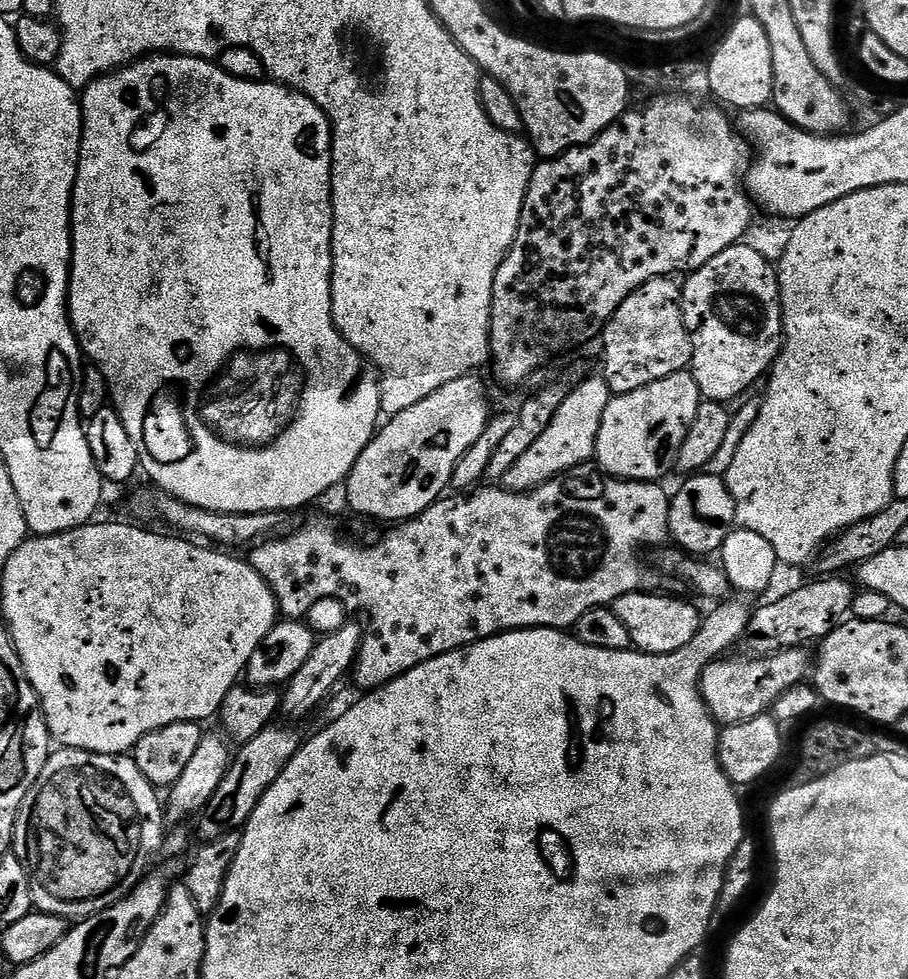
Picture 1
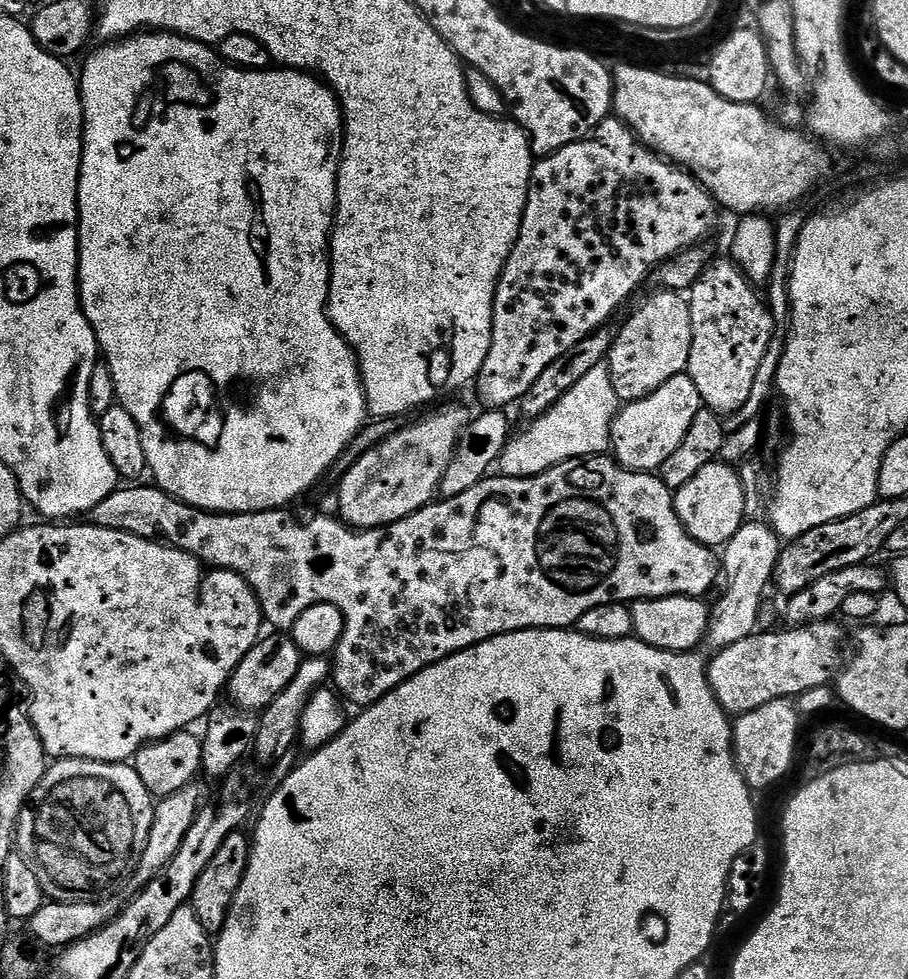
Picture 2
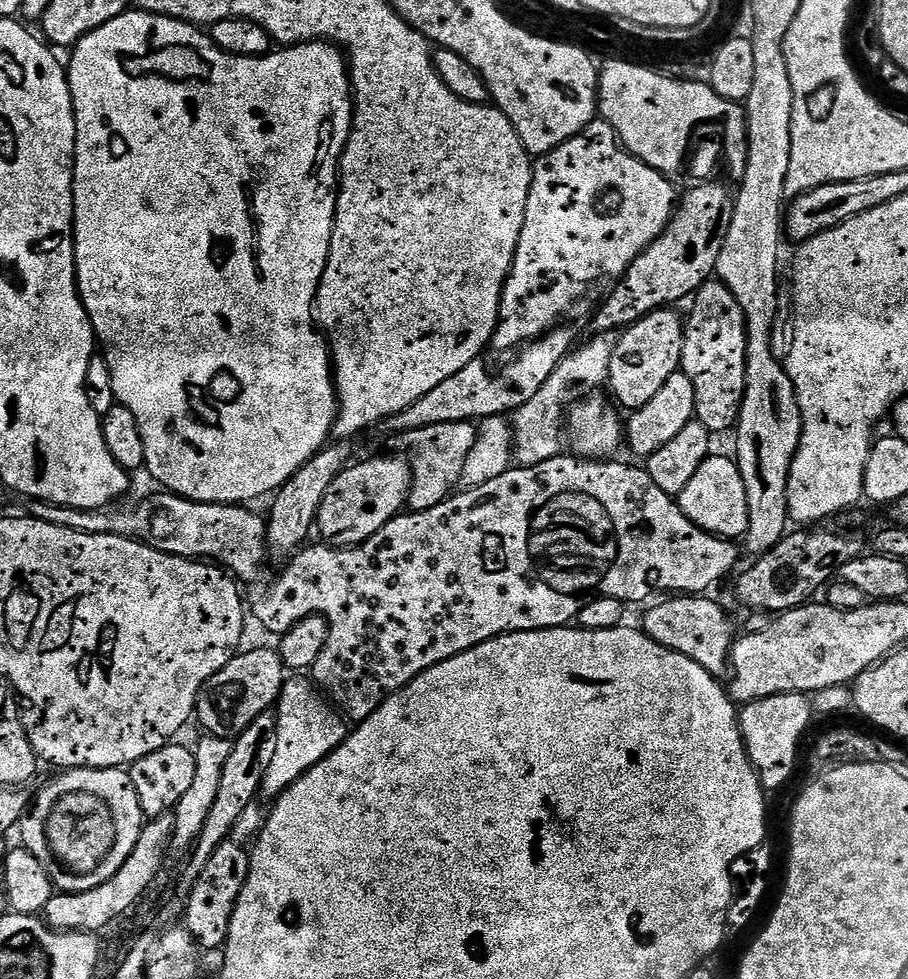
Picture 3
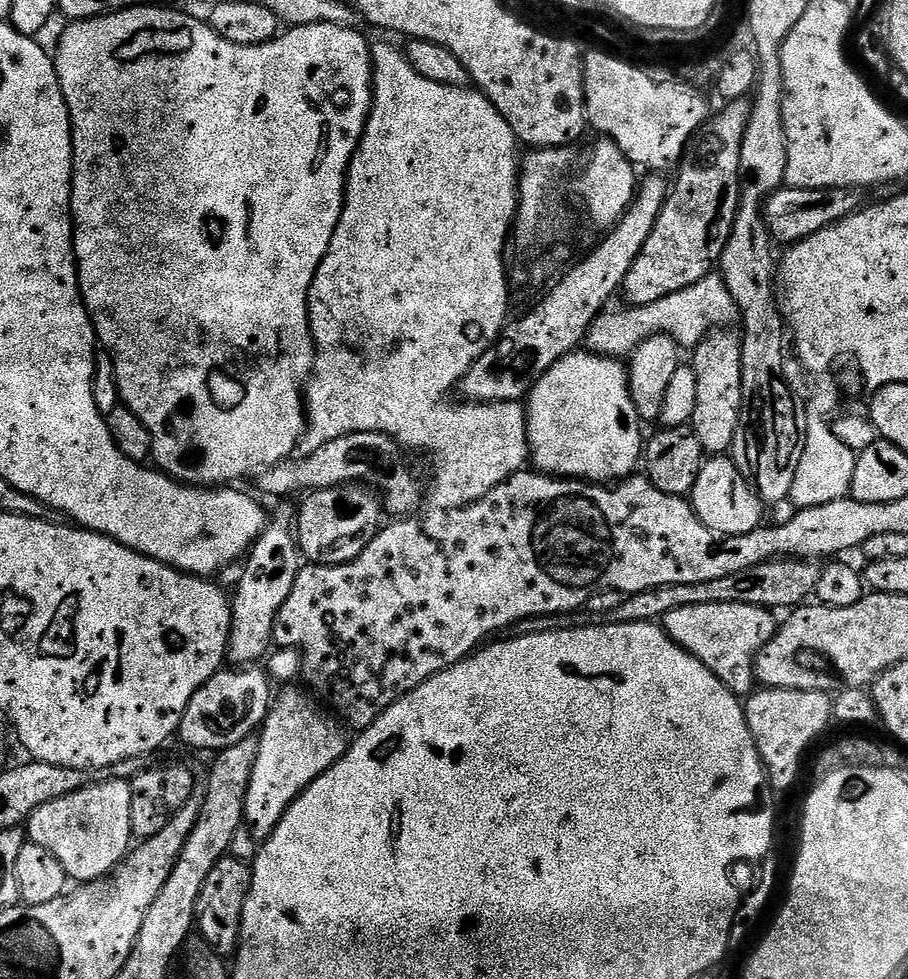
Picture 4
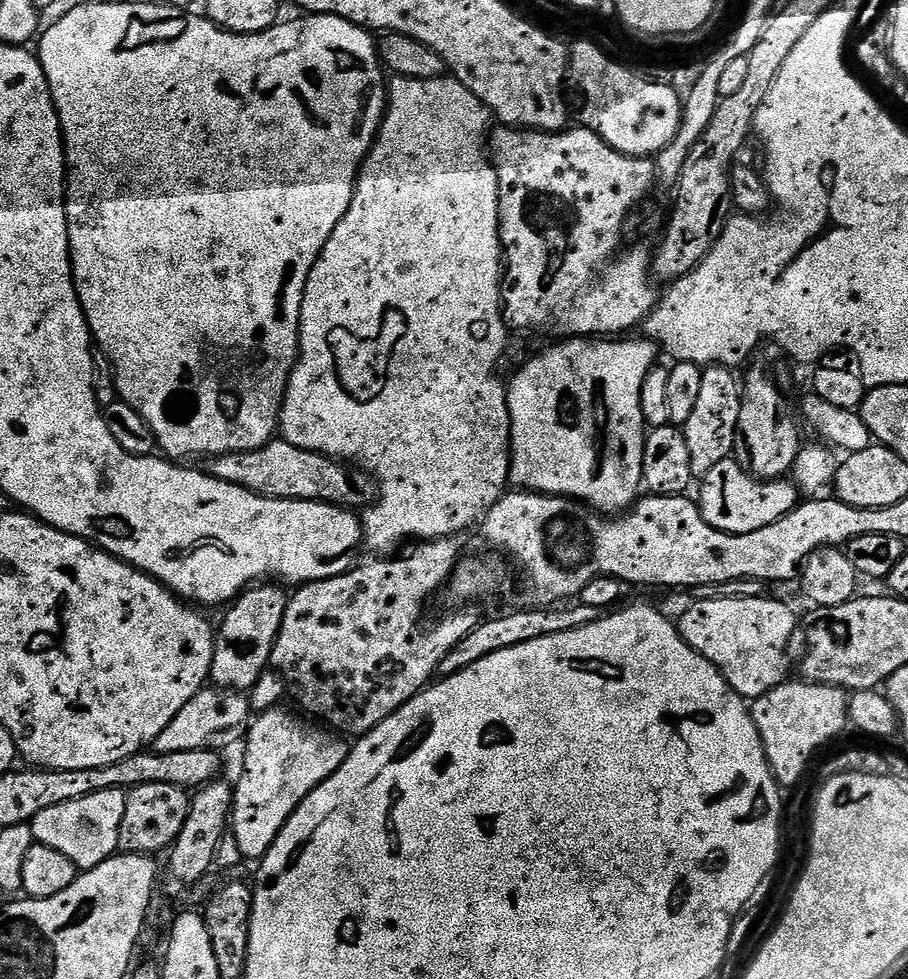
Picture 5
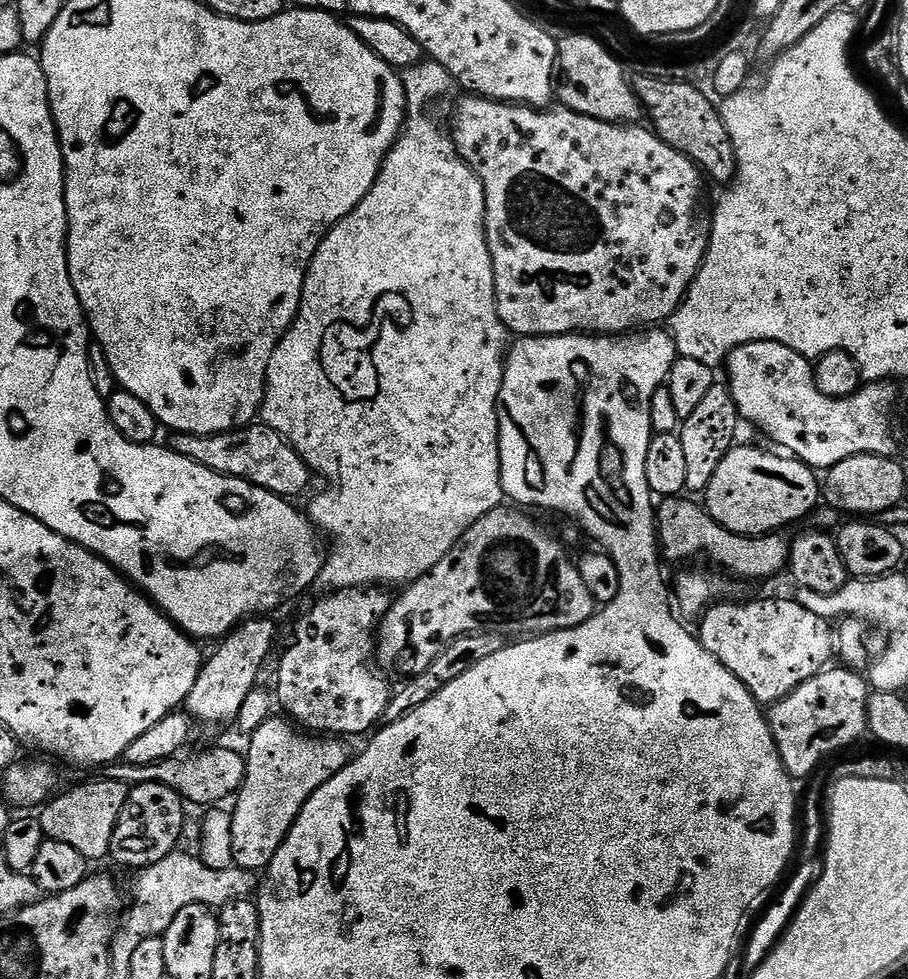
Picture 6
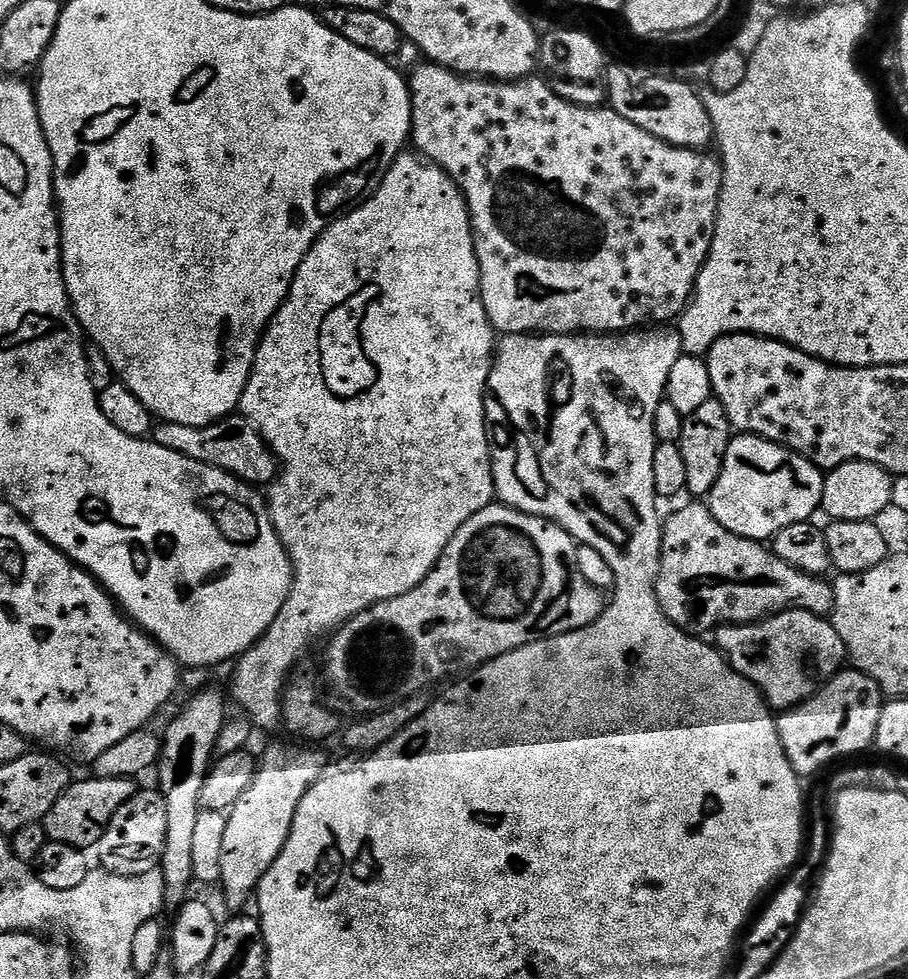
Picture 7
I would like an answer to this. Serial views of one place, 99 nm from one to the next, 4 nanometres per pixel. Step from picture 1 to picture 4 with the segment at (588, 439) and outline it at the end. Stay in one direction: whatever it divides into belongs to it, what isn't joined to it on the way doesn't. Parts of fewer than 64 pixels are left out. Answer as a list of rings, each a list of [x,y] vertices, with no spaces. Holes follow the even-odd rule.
[[[719,274],[706,275],[694,282],[694,286],[686,286],[686,290],[678,290],[678,294],[658,298],[658,302],[650,302],[650,306],[628,306],[623,310],[625,312],[605,310],[594,318],[584,336],[587,351],[598,356],[624,358],[651,336],[668,336],[681,349],[692,350],[704,341],[709,332],[731,325],[728,323],[738,316],[732,295],[726,290],[724,278]]]

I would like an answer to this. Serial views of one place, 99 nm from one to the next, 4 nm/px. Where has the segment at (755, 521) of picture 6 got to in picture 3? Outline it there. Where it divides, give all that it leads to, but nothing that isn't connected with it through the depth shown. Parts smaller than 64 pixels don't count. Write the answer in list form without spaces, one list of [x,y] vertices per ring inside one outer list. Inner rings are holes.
[[[709,455],[702,466],[698,466],[698,474],[694,474],[686,490],[680,492],[678,503],[686,518],[690,518],[690,522],[694,522],[703,532],[712,532],[715,536],[725,538],[743,537],[748,530],[746,486],[735,459],[731,455],[716,455]]]

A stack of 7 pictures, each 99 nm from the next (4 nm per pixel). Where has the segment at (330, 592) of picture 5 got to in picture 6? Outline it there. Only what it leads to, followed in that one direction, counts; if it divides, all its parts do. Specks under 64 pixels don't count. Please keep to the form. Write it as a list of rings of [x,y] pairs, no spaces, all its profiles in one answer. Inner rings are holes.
[[[369,586],[324,594],[297,622],[292,645],[276,668],[274,700],[301,729],[349,738],[371,733],[383,719],[393,689],[372,663],[376,630],[393,602],[393,597],[384,592],[383,587]]]

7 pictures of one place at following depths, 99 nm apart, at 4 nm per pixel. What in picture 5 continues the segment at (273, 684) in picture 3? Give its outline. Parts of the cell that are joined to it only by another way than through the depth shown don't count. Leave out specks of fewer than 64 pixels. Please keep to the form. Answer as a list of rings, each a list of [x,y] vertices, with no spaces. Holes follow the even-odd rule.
[[[205,686],[158,734],[154,745],[155,751],[162,754],[178,754],[178,750],[225,750],[231,744],[239,745],[247,737],[248,729],[254,719],[254,713],[249,697],[243,692],[225,690],[215,686]]]

